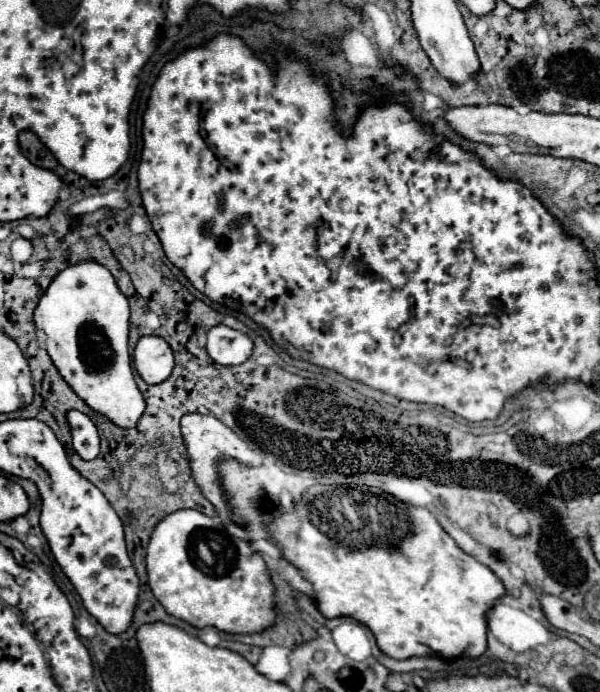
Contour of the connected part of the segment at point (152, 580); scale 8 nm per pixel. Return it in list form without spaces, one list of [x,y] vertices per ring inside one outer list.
[[[176,510],[154,528],[146,552],[146,570],[148,584],[164,610],[196,628],[212,626],[228,634],[252,634],[264,632],[264,628],[272,628],[272,624],[276,624],[276,588],[266,562],[252,550],[250,542],[232,538],[224,524],[218,524],[212,516],[206,516],[200,510]]]

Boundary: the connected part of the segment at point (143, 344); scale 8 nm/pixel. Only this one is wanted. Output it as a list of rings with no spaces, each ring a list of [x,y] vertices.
[[[142,336],[134,350],[134,364],[146,384],[160,384],[172,374],[174,356],[164,338]]]

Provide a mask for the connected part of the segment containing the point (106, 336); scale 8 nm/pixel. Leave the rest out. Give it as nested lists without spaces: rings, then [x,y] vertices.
[[[92,260],[62,270],[52,280],[52,284],[48,286],[48,290],[44,292],[34,310],[34,324],[38,330],[46,334],[46,352],[50,354],[60,376],[66,380],[72,392],[78,398],[82,398],[94,412],[104,414],[120,428],[136,428],[140,416],[146,410],[144,396],[136,386],[130,366],[128,320],[130,320],[128,298],[120,292],[112,274],[102,264],[96,264]]]

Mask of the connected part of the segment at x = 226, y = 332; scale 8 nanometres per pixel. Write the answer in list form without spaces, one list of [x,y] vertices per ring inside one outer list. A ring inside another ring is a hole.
[[[218,324],[208,332],[206,348],[214,362],[224,364],[224,366],[234,366],[234,364],[242,364],[250,358],[252,340],[234,328]]]

